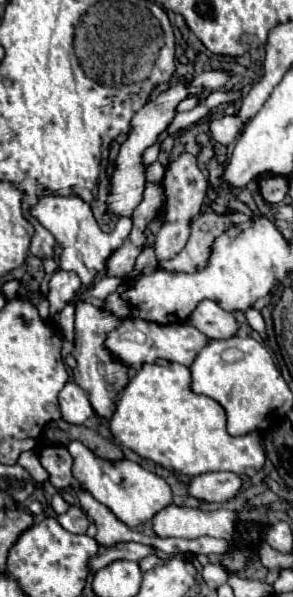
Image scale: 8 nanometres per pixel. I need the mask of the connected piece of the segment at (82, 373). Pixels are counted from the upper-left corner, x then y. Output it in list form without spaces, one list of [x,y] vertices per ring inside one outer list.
[[[75,299],[73,303],[75,303],[75,349],[73,349],[73,357],[77,359],[75,383],[89,395],[93,409],[101,417],[109,417],[111,411],[115,409],[117,395],[127,385],[127,367],[113,359],[113,355],[105,349],[103,341],[105,341],[107,331],[113,331],[115,327],[119,327],[121,319],[99,311],[97,307],[93,307],[87,301]]]

